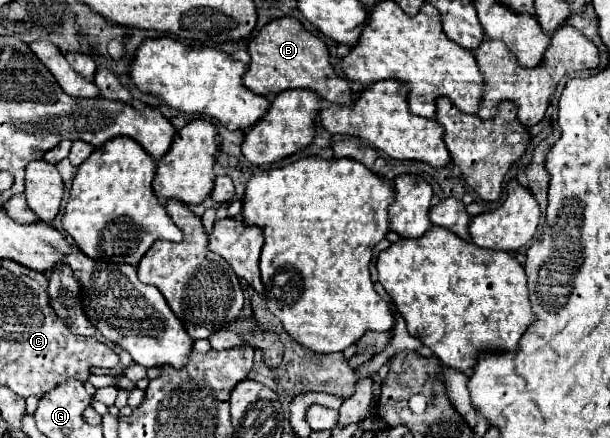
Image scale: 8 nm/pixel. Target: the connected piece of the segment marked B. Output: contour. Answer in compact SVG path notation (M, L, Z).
M283 17L267 23L251 41L249 55L251 63L243 77L243 85L257 95L271 97L269 93L283 93L287 89L311 89L331 103L353 105L353 91L347 79L341 79L329 63L327 43L319 35L307 31L297 19Z

